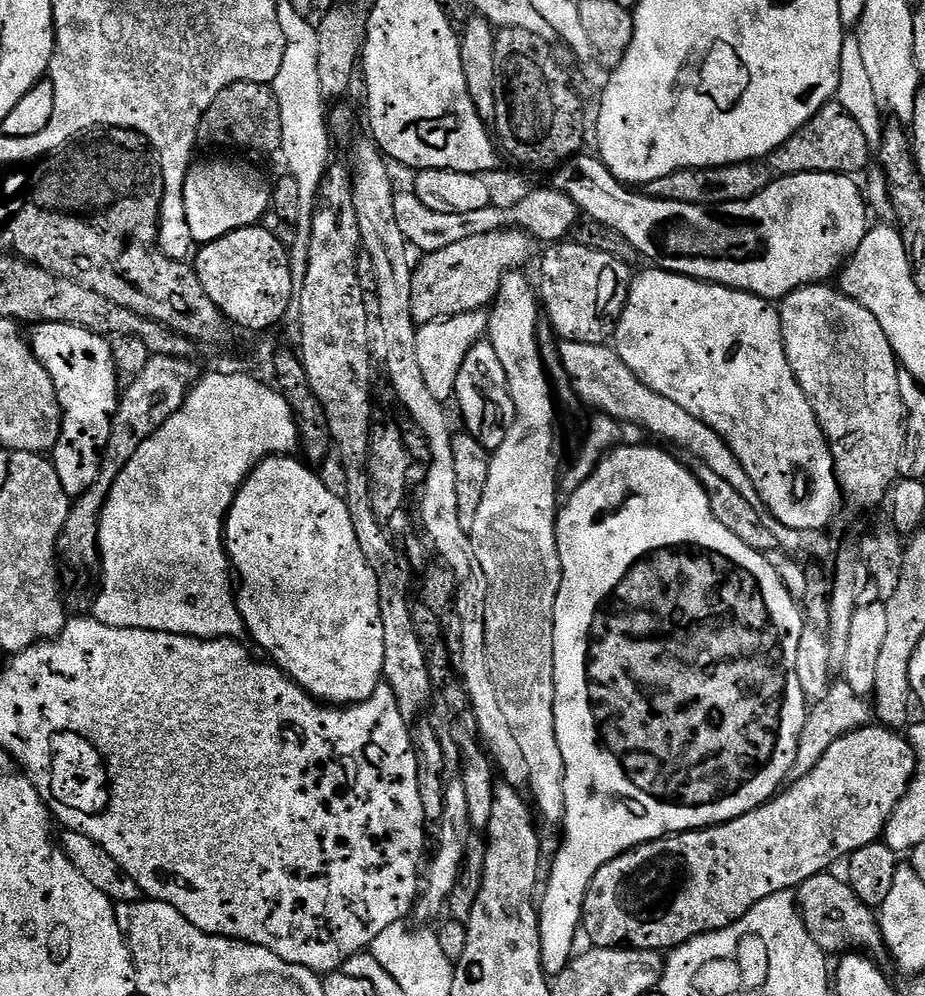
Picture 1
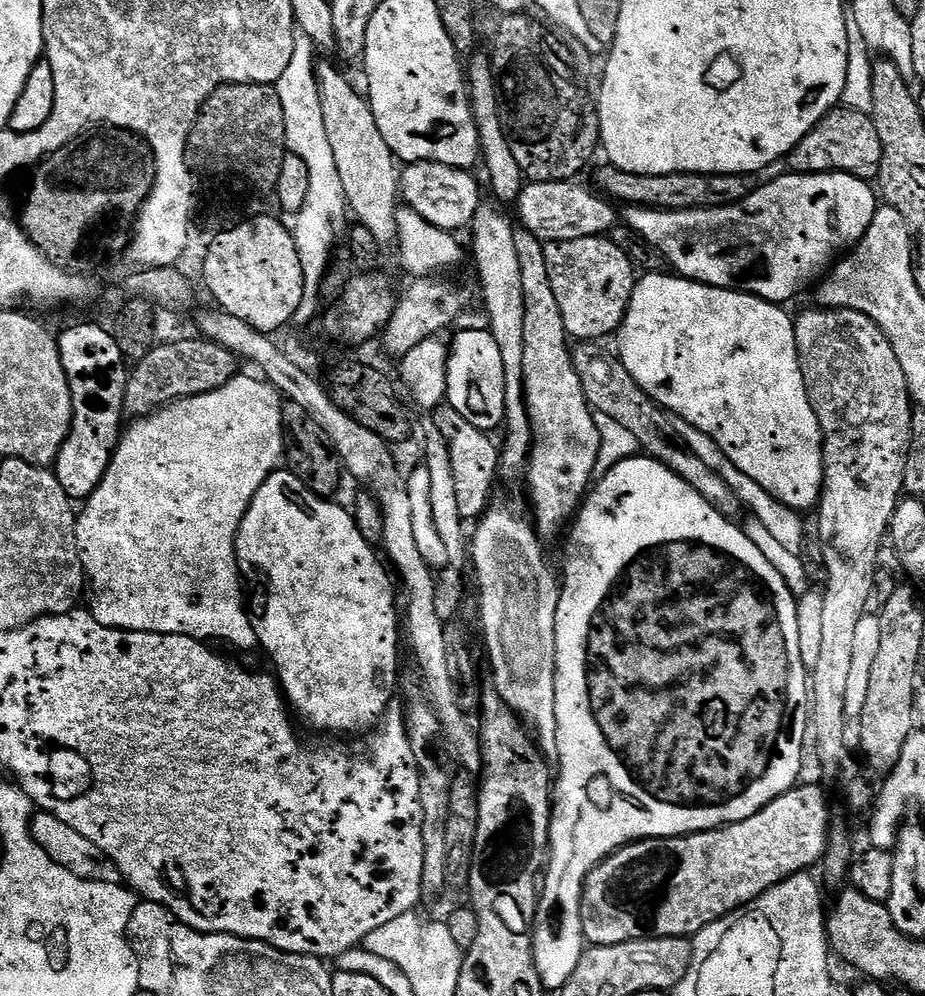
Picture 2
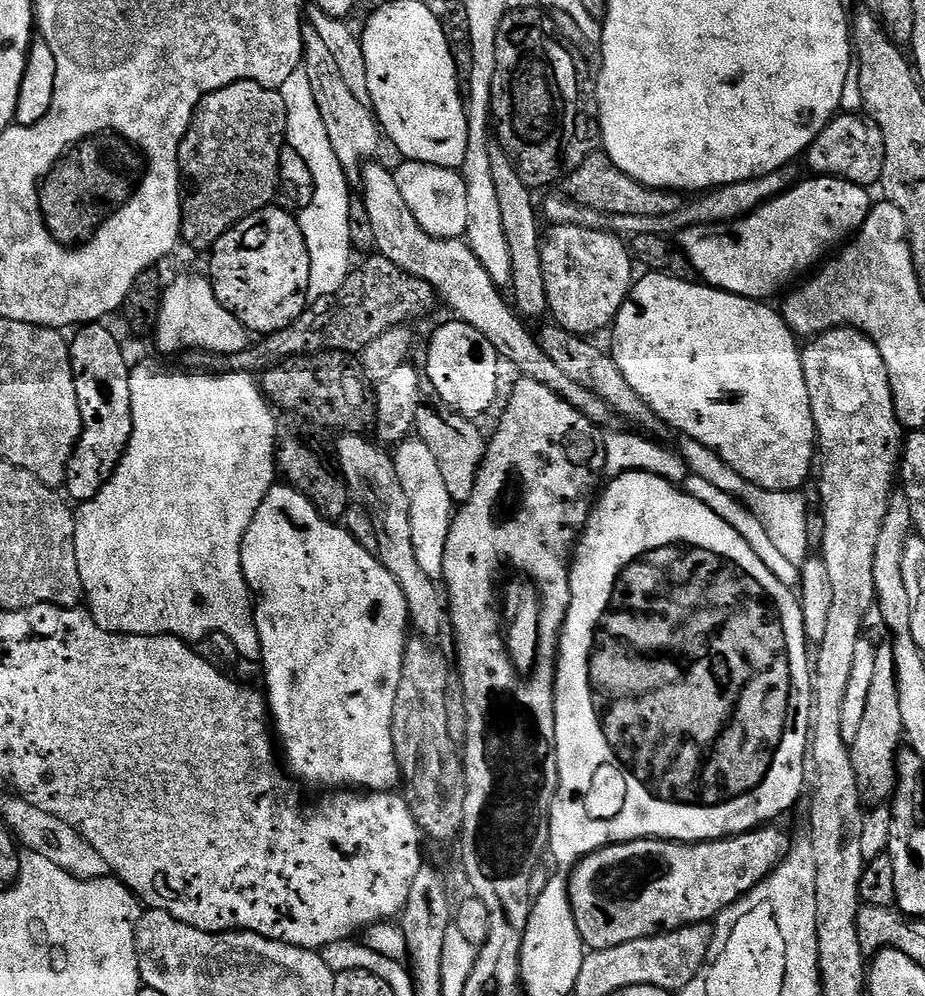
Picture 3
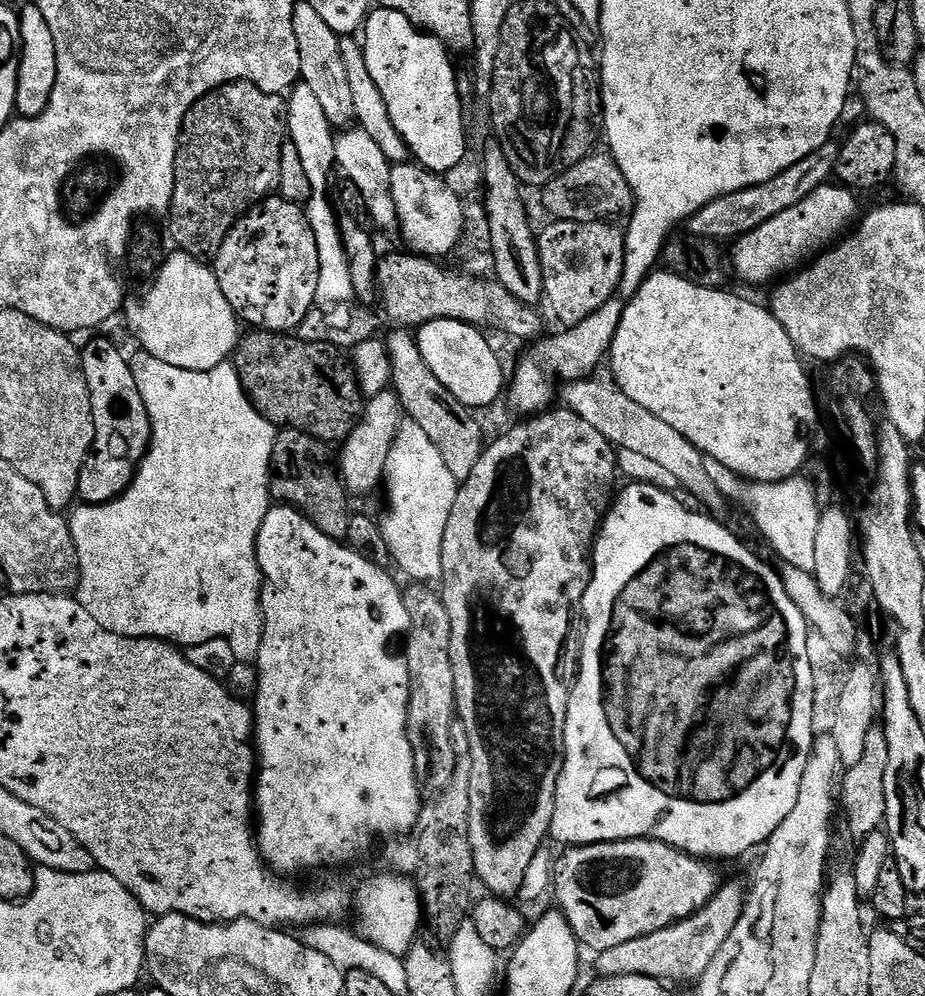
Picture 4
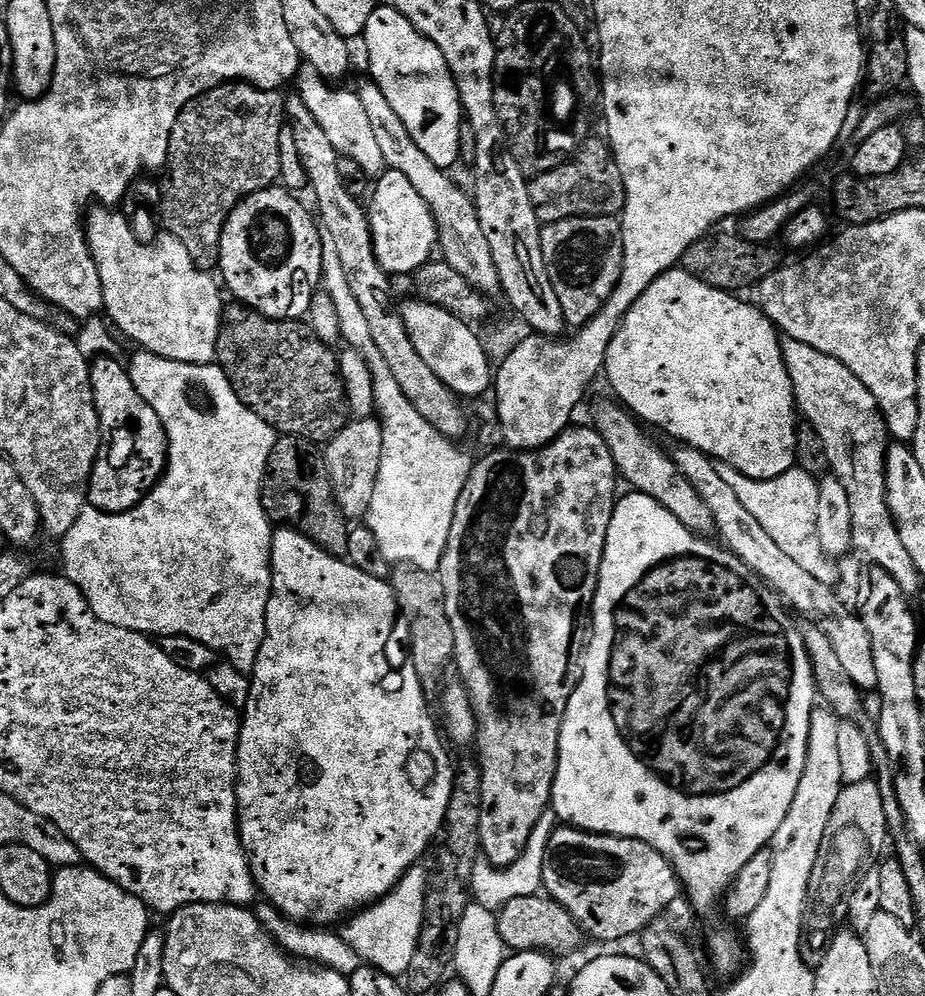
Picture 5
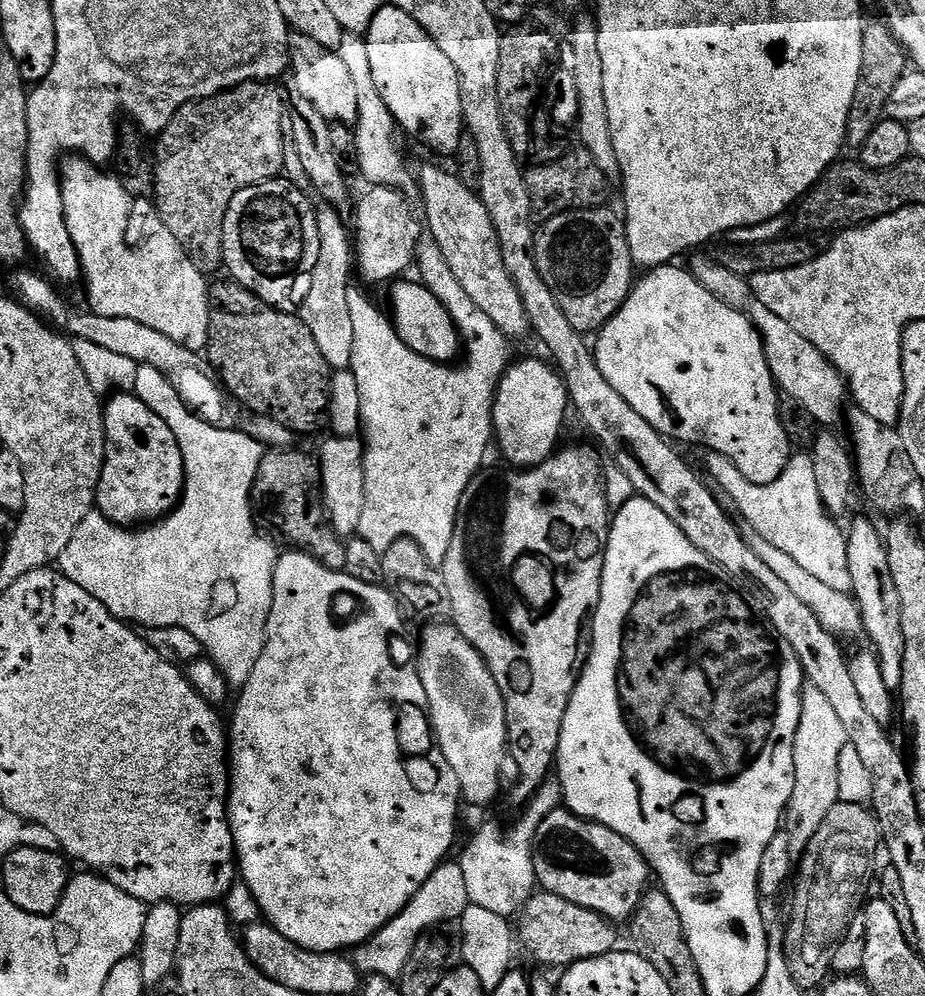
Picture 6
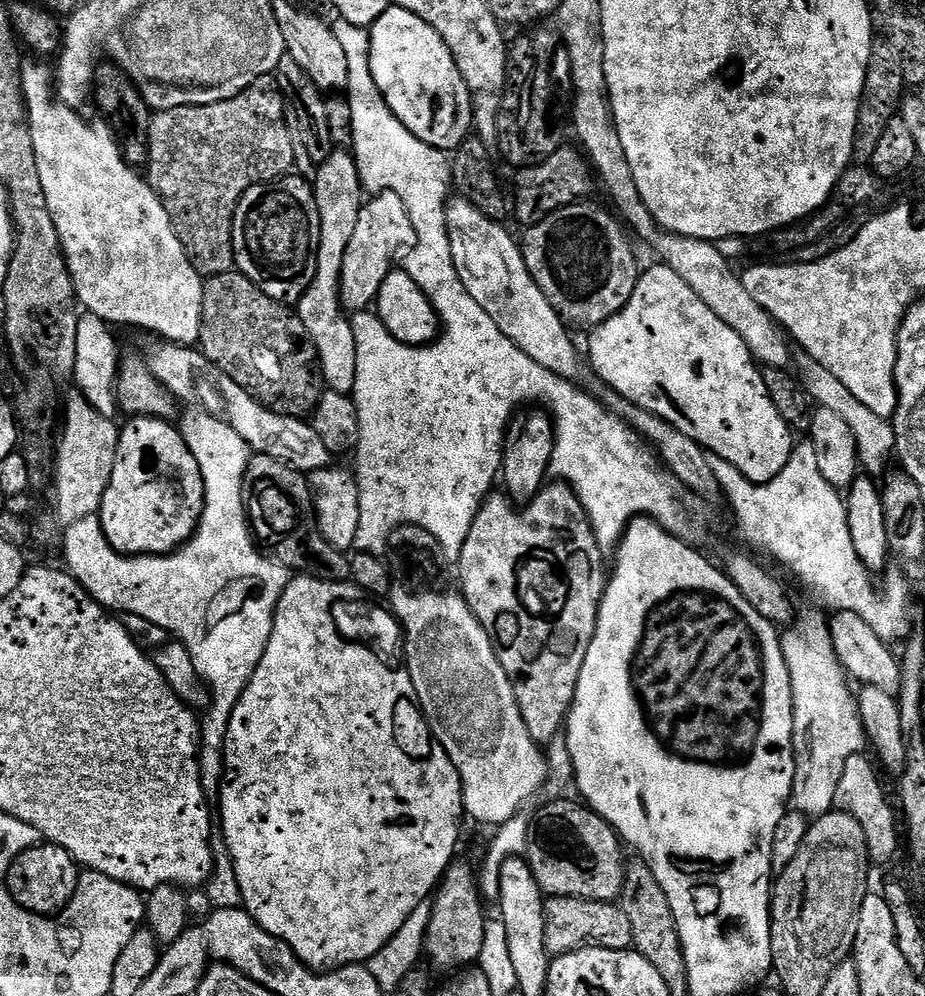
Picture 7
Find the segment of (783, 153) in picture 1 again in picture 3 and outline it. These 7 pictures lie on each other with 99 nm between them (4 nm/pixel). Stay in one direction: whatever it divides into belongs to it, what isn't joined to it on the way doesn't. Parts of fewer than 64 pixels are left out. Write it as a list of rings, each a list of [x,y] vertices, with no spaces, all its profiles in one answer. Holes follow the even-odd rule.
[[[837,114],[808,147],[807,160],[809,173],[836,176],[852,184],[876,186],[882,178],[882,166],[886,162],[886,141],[882,139],[882,130],[878,130],[878,126],[867,115]]]

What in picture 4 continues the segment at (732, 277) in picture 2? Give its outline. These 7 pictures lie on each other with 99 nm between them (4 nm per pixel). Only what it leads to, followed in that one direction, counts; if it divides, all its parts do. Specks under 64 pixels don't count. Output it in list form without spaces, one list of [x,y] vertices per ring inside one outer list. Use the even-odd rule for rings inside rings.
[[[836,182],[824,183],[796,206],[782,210],[774,218],[762,222],[757,229],[740,237],[735,245],[737,248],[730,252],[731,267],[734,272],[736,267],[737,274],[748,284],[771,285],[779,281],[785,274],[799,269],[821,250],[839,241],[857,223],[856,211],[860,204],[856,196],[857,193],[847,186]]]

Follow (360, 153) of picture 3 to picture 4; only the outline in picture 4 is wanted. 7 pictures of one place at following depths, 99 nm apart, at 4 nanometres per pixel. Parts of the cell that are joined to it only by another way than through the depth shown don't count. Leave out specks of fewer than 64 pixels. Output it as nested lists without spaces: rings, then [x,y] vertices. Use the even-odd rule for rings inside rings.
[[[298,2],[294,6],[294,38],[298,38],[300,55],[300,80],[318,98],[322,105],[322,114],[326,114],[333,129],[344,130],[355,121],[354,94],[350,91],[350,82],[346,79],[346,65],[342,63],[341,37],[336,35],[326,21],[314,11],[307,2]]]

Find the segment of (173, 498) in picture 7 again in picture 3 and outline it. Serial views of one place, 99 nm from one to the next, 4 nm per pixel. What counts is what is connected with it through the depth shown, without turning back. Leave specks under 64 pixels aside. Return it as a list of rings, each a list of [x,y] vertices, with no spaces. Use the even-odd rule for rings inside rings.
[[[100,322],[83,325],[75,333],[77,336],[70,340],[72,369],[84,422],[84,432],[80,435],[80,441],[68,463],[66,481],[69,492],[67,495],[73,501],[76,499],[76,502],[93,500],[97,496],[104,483],[121,467],[134,439],[134,401],[128,381],[130,364],[129,361],[124,361],[124,352],[120,349],[115,334],[110,329],[103,328],[104,326]]]

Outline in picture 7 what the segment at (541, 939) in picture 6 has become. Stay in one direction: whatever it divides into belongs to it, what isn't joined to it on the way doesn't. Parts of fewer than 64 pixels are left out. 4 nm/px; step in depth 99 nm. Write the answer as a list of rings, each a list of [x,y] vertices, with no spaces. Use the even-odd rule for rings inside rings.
[[[551,896],[545,899],[544,913],[546,914],[546,948],[549,955],[553,957],[585,946],[618,951],[629,951],[632,948],[630,918],[621,910],[619,903]]]

